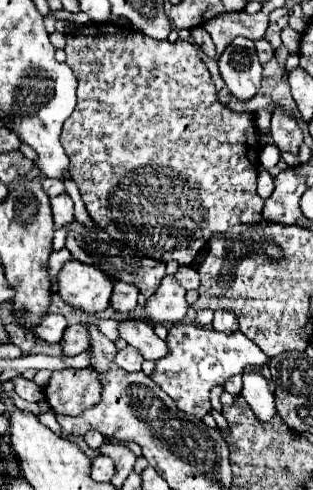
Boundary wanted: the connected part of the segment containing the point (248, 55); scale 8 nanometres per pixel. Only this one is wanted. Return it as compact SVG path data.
M237 37L219 57L219 73L233 97L249 101L261 87L261 63L253 41Z

